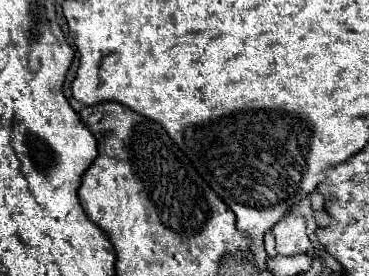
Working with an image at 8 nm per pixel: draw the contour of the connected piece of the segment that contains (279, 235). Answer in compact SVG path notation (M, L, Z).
M288 213L276 227L272 229L276 237L276 253L282 257L290 257L296 253L308 253L312 247L310 239L304 231L304 217Z

